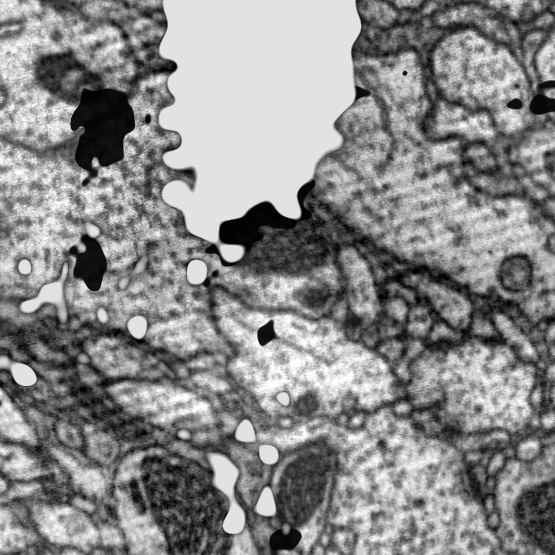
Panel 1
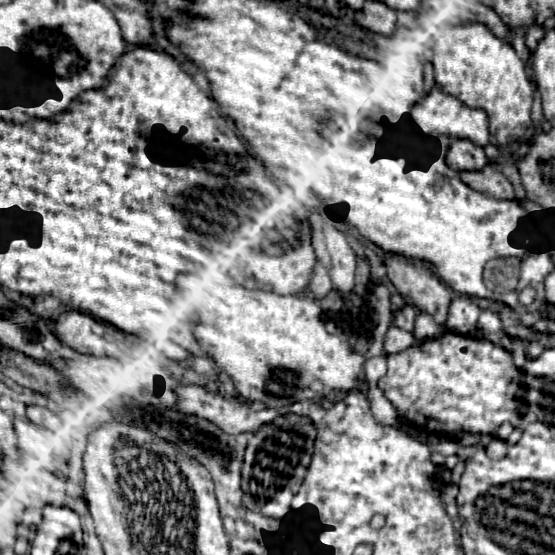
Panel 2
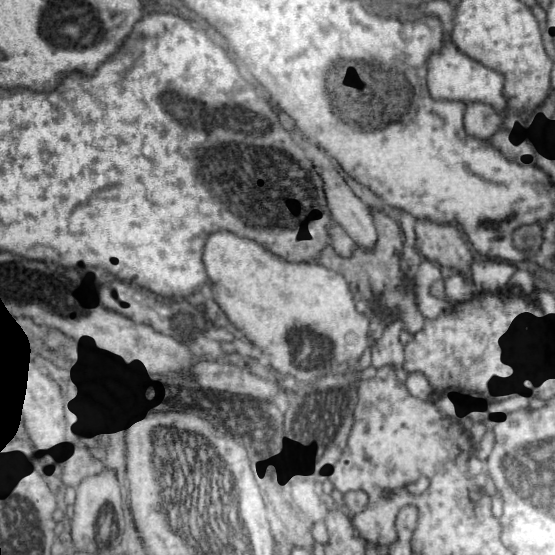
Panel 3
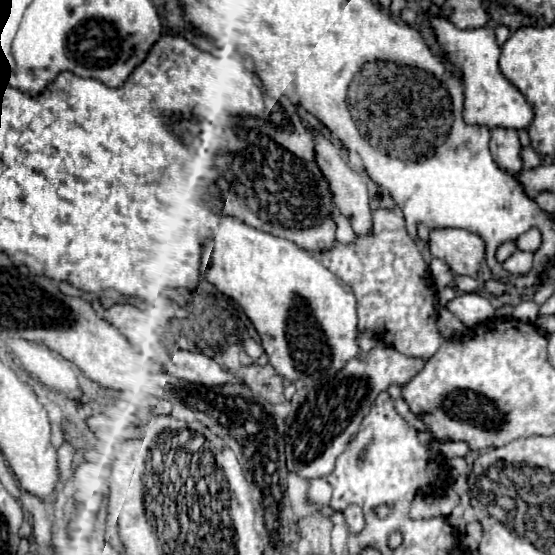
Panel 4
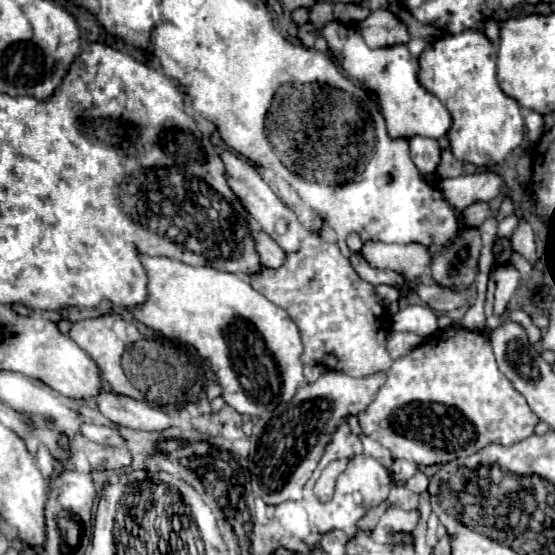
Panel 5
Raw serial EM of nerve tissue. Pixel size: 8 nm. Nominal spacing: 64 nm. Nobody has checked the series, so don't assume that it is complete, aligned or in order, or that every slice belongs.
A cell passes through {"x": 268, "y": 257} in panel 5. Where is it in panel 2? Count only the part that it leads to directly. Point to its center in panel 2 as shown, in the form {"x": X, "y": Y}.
{"x": 321, "y": 285}

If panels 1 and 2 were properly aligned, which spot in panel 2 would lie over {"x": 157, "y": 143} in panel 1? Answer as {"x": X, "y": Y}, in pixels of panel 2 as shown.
{"x": 143, "y": 127}

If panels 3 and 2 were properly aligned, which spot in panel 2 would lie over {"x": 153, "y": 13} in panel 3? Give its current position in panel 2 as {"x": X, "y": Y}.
{"x": 127, "y": 44}

